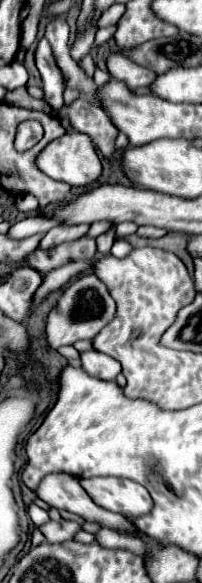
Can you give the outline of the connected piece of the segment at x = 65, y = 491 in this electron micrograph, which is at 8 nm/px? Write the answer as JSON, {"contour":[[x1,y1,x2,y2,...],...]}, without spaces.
{"contour":[[67,473,45,475,36,493,37,497,45,503,57,509,81,515,85,517,85,521,99,521,103,527,109,527,115,531,135,531,135,527,121,513,111,513,97,507,79,485,79,479,73,475,67,475]]}

